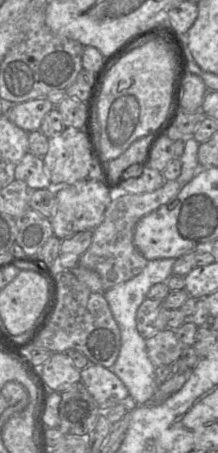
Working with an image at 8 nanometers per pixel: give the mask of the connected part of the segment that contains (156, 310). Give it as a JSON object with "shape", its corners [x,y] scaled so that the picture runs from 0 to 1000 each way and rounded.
{"shape":[[[670,658],[638,675],[624,693],[624,722],[642,740],[688,746],[766,724],[771,684],[748,662]]]}

